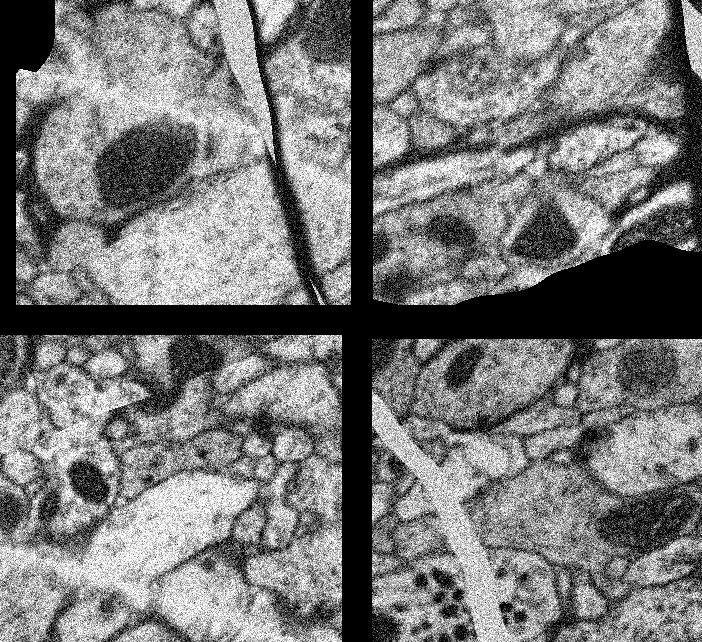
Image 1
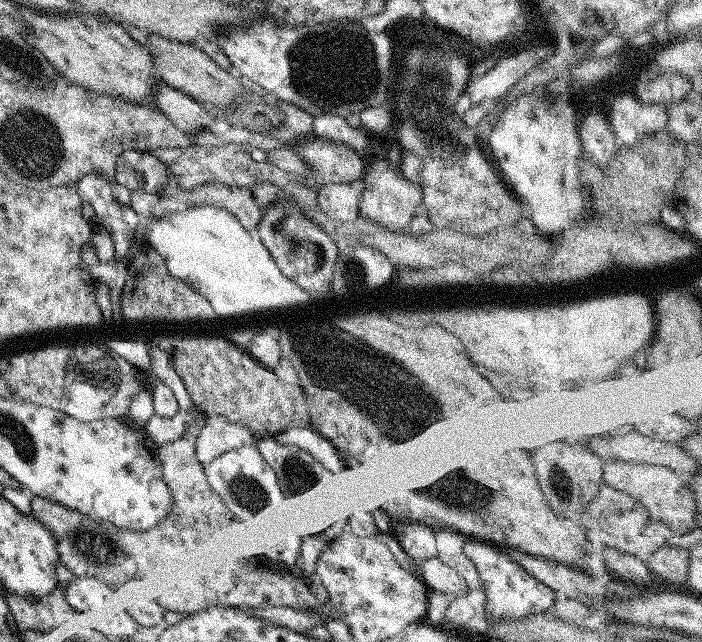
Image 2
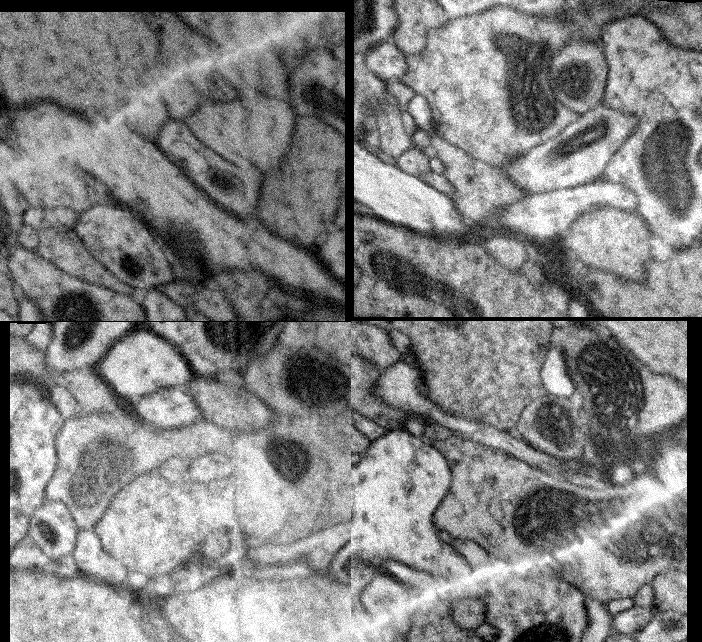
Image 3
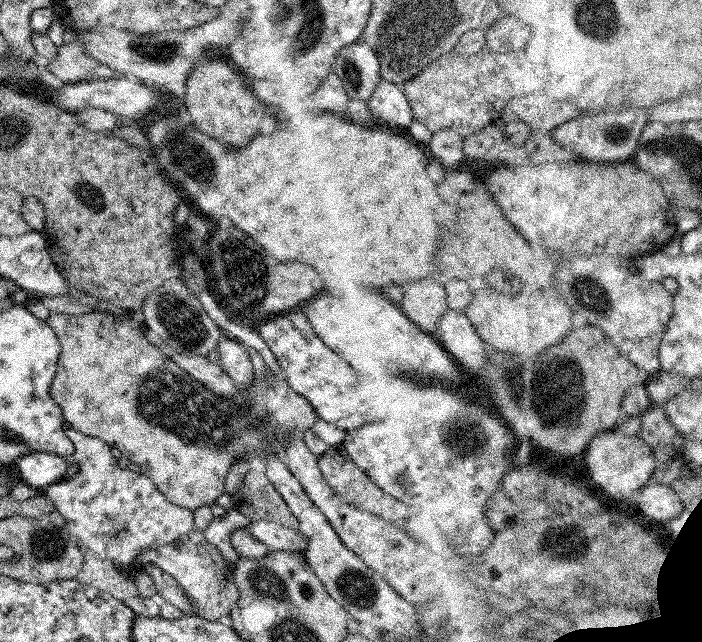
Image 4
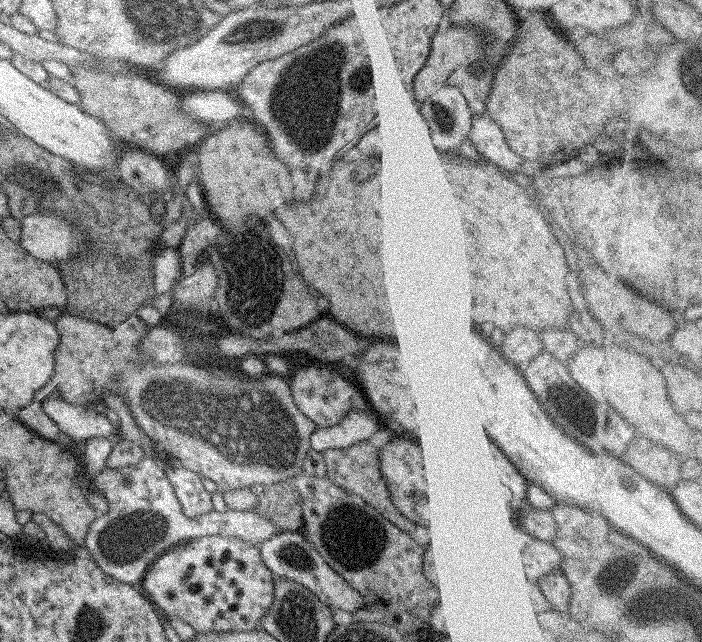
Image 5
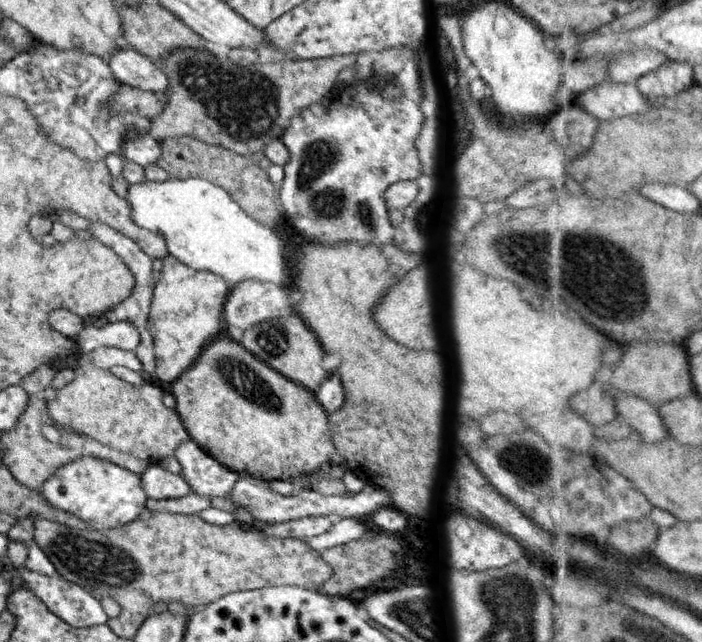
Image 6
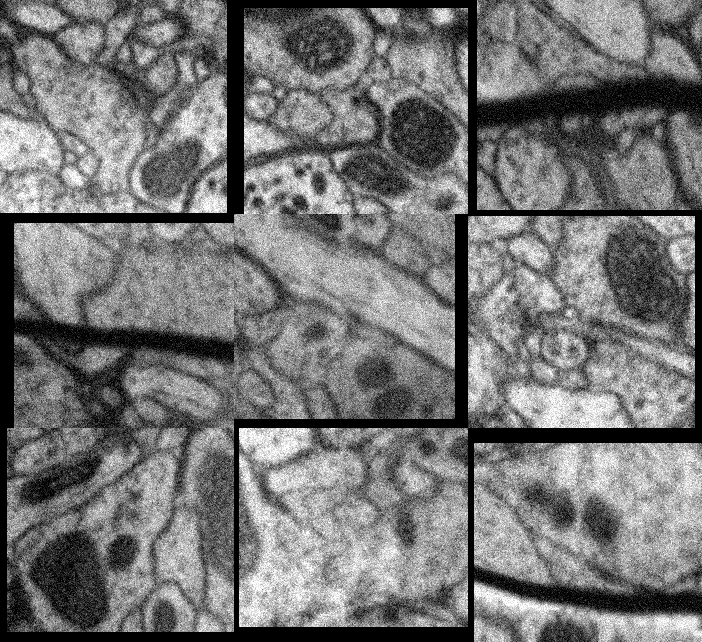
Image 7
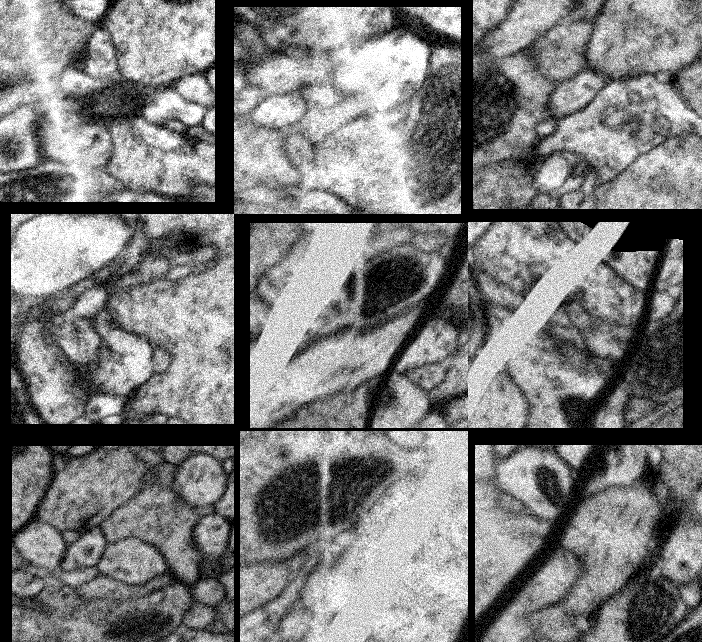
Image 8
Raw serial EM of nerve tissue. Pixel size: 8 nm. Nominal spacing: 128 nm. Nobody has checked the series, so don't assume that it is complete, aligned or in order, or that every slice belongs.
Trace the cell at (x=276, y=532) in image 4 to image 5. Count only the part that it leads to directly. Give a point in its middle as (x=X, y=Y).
(x=145, y=517)

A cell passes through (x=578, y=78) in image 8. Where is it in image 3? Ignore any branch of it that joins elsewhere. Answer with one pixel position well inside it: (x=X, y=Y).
(x=385, y=60)

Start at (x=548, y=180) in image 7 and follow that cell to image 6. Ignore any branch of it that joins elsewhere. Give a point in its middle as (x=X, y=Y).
(x=5, y=408)

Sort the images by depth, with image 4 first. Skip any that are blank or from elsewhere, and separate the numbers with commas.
4, 3, 5, 7, 8, 6, 1, 2

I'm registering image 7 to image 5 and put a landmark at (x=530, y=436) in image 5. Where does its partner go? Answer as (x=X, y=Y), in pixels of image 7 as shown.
(x=274, y=227)

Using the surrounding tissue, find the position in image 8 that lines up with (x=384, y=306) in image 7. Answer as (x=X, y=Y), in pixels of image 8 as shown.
(x=311, y=373)

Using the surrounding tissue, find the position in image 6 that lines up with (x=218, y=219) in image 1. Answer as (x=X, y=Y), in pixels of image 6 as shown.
(x=489, y=313)

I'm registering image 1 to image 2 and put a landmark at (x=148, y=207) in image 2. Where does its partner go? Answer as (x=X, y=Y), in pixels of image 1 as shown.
(x=230, y=486)

